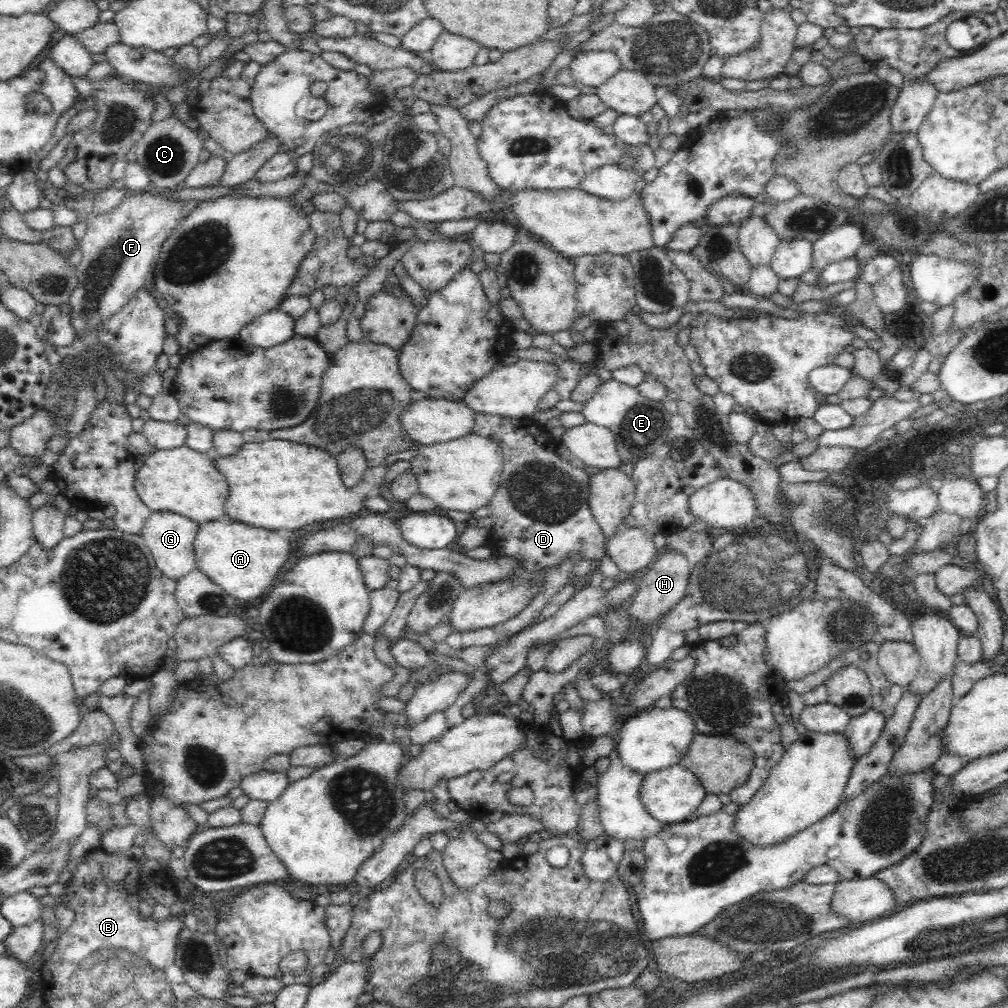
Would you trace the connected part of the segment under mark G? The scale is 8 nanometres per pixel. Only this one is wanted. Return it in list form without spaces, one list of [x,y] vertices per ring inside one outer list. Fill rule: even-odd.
[[[170,511],[152,512],[144,523],[141,535],[150,547],[156,566],[164,576],[177,580],[197,568],[193,542],[198,532],[198,523],[181,514]]]

